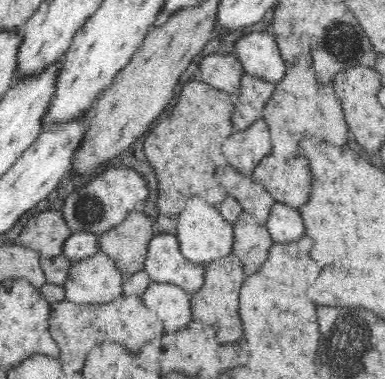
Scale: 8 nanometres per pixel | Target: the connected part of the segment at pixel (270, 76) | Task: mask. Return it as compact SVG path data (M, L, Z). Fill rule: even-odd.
M253 31L248 34L244 34L236 40L234 44L236 58L242 64L244 73L259 77L267 82L271 82L274 85L280 78L284 76L284 63L283 57L280 54L278 44L275 43L274 35L271 35L268 31Z

